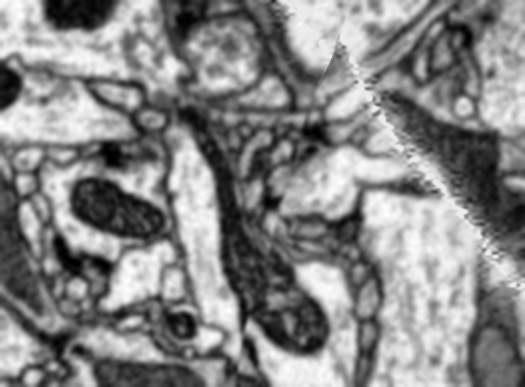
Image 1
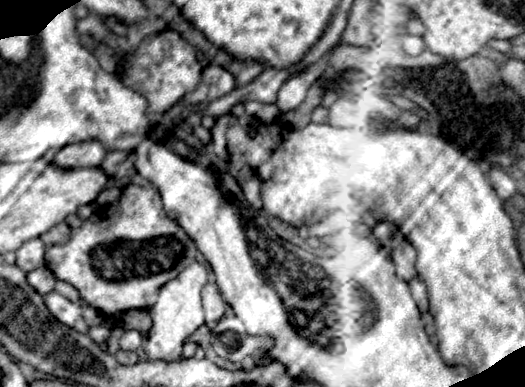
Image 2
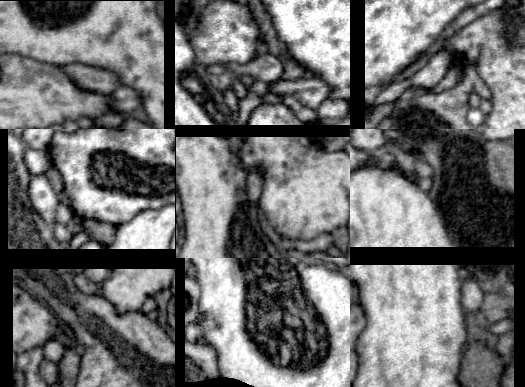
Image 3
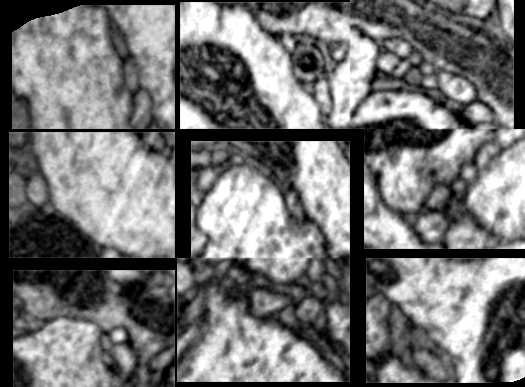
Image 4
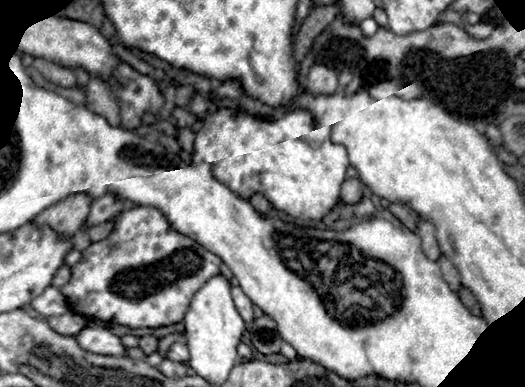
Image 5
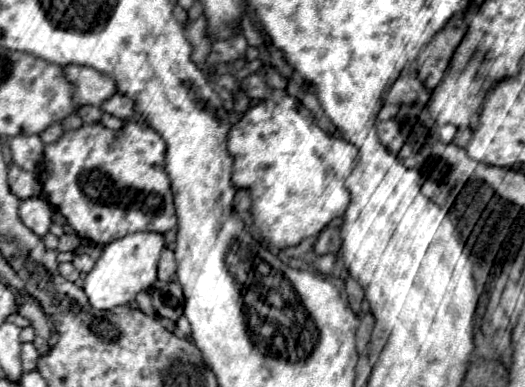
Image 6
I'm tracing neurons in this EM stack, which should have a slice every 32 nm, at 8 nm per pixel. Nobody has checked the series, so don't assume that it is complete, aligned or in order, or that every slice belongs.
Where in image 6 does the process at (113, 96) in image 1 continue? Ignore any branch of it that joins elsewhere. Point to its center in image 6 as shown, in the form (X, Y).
(92, 88)

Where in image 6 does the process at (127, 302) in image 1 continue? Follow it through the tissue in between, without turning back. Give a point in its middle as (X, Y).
(128, 266)

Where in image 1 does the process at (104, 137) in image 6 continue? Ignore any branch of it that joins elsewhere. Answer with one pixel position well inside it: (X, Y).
(98, 204)

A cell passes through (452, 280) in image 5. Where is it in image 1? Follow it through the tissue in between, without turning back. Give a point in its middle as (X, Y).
(369, 329)

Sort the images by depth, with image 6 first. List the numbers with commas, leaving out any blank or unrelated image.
6, 5, 4, 3, 2, 1

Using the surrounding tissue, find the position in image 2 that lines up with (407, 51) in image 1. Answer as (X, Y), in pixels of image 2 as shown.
(341, 29)

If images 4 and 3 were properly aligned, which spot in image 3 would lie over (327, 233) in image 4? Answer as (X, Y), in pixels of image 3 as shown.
(229, 157)

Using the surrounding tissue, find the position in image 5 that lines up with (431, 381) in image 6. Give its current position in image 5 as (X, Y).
(508, 237)

